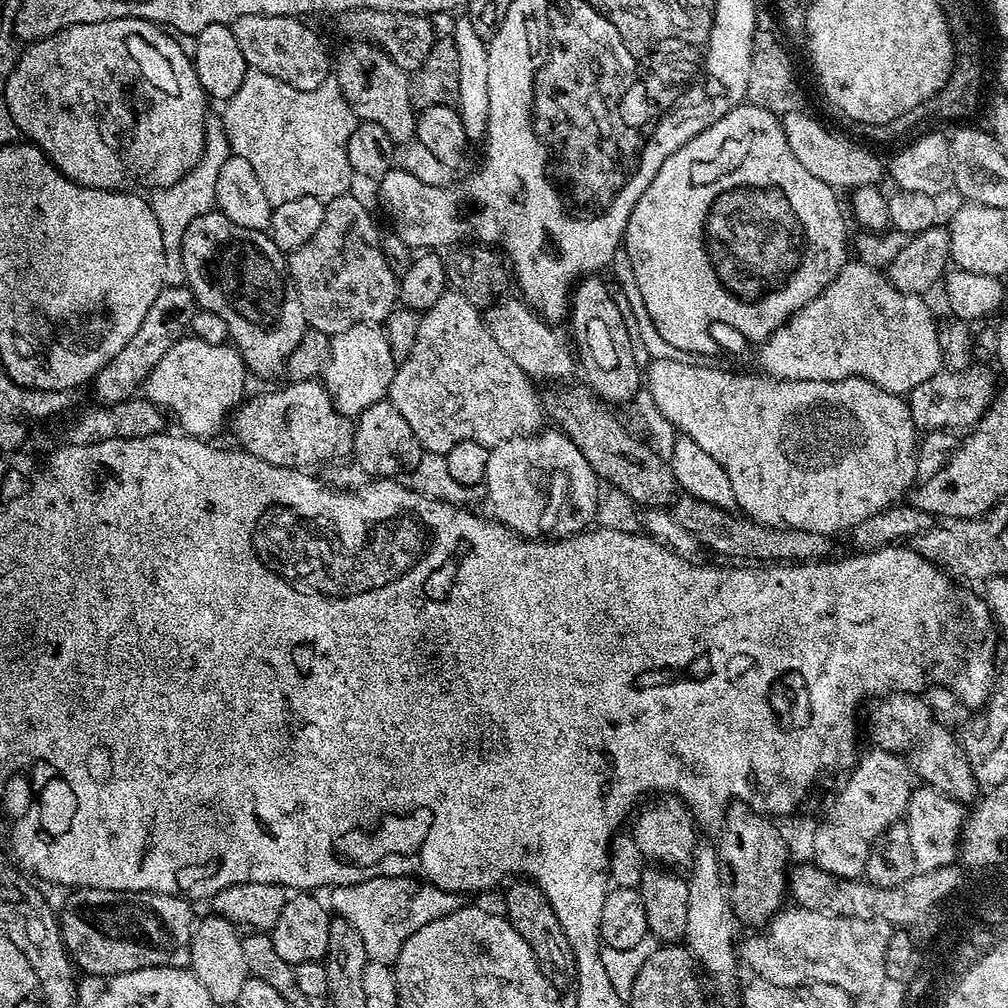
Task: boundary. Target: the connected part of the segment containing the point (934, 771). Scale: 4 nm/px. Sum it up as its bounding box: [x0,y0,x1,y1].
[868,692,978,802]

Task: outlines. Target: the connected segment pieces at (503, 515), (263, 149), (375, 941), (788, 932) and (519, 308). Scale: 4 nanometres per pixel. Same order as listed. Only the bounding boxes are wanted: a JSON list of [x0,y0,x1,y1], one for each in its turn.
[[483,430,602,538],[222,70,358,208],[330,876,462,965],[738,906,893,998],[483,298,578,382]]

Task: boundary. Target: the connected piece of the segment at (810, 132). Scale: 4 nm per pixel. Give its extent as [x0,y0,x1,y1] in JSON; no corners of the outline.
[782,110,886,190]

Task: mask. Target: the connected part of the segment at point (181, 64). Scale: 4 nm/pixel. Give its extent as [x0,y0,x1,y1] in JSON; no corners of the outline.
[2,16,210,190]

